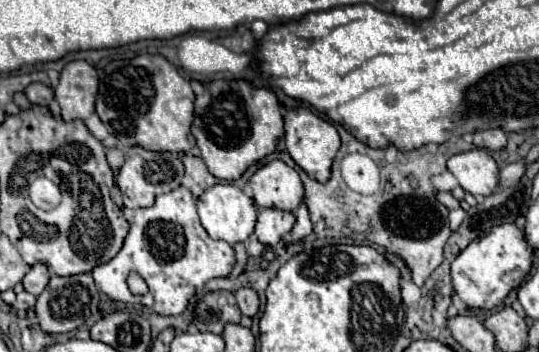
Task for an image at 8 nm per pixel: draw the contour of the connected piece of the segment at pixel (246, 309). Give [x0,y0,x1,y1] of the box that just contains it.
[234,287,258,317]

